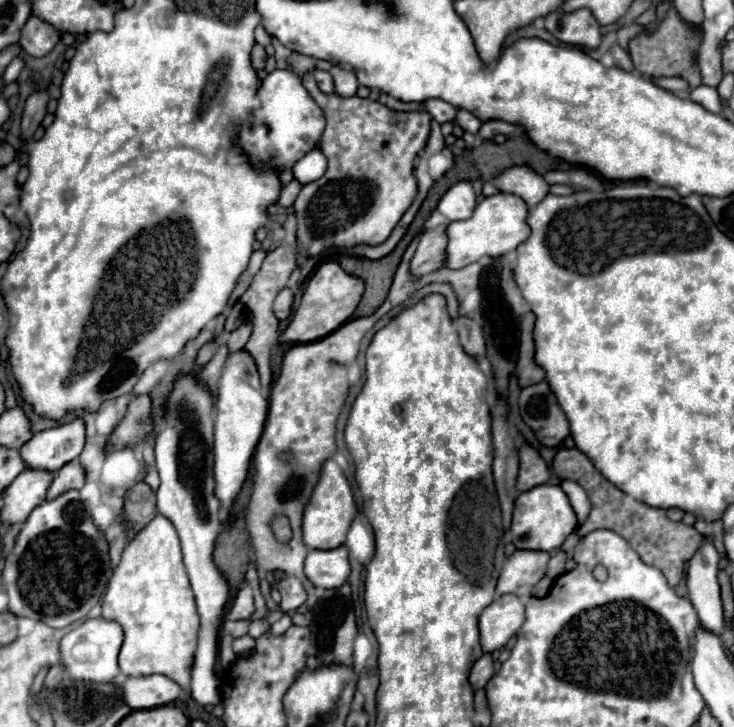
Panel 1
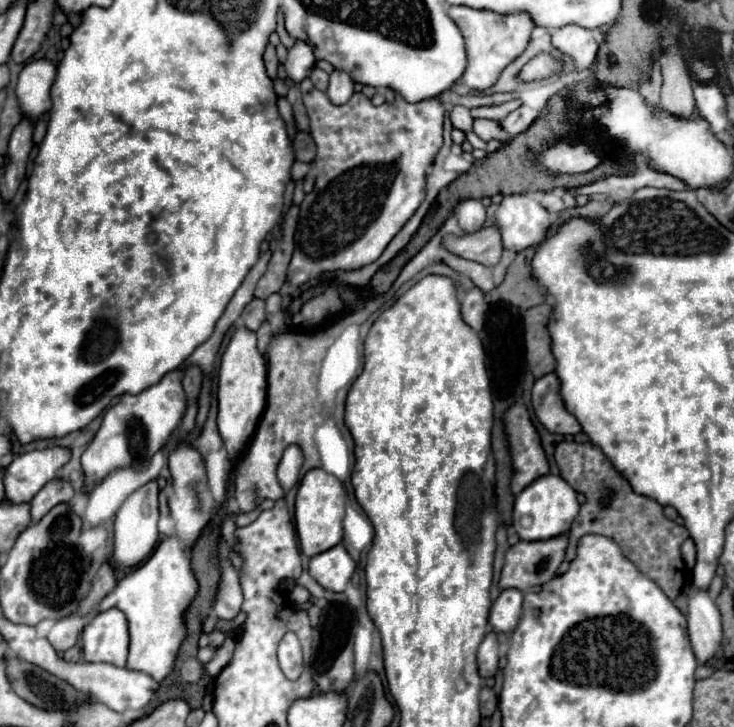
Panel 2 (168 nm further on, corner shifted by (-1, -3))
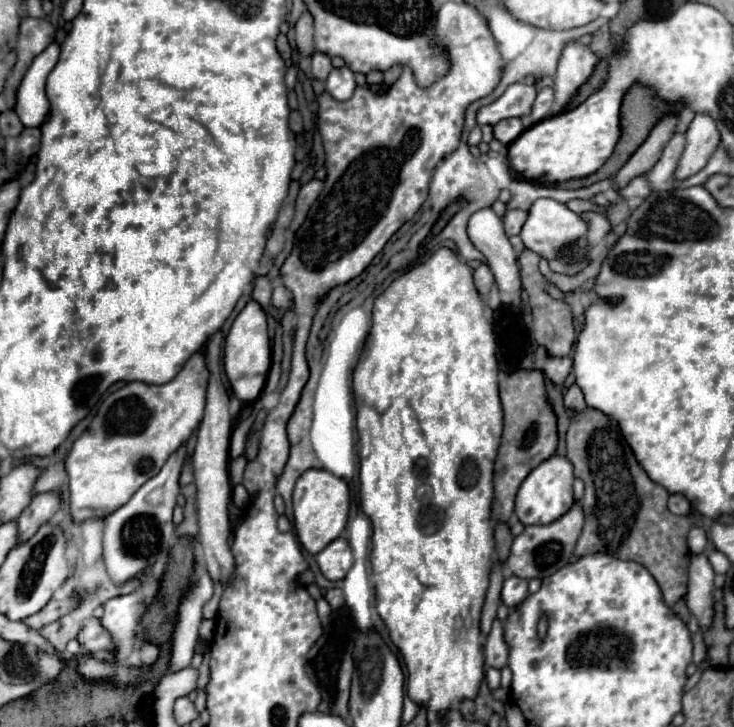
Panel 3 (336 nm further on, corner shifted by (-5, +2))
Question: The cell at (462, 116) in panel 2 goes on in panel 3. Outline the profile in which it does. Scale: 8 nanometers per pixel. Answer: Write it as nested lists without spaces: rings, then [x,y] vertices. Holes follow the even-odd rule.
[[[513,84],[505,90],[505,94],[501,98],[497,98],[495,102],[491,102],[487,106],[481,106],[477,110],[477,124],[479,126],[497,124],[499,120],[505,120],[505,118],[527,116],[531,106],[533,106],[535,96],[537,96],[535,86]]]

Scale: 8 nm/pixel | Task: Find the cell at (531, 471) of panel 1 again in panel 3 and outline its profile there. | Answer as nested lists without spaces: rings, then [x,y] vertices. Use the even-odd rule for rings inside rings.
[[[517,370],[505,376],[499,384],[501,406],[505,414],[505,426],[501,436],[501,446],[495,460],[495,500],[493,518],[509,522],[515,506],[515,494],[521,482],[529,476],[533,468],[551,458],[557,448],[557,418],[545,400],[545,378],[541,370]]]

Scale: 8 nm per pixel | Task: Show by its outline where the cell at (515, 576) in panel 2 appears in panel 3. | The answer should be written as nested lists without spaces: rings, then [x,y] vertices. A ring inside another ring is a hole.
[[[573,506],[565,516],[559,520],[547,524],[547,526],[525,526],[525,530],[513,540],[511,554],[507,558],[507,570],[519,578],[531,580],[531,578],[547,578],[555,574],[559,568],[569,564],[569,558],[573,554],[575,542],[583,528],[583,510],[581,506]]]

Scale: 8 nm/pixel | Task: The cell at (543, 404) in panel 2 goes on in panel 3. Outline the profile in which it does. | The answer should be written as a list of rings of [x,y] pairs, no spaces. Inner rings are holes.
[[[537,348],[537,368],[543,370],[547,380],[561,386],[571,372],[571,358],[551,358],[545,348]]]

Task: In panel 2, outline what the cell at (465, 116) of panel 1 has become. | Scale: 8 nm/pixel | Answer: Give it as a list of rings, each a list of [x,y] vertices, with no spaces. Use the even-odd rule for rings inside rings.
[[[475,119],[475,127],[473,131],[483,139],[483,141],[491,141],[491,139],[497,139],[501,143],[509,141],[509,135],[507,131],[501,127],[499,121],[489,121],[489,119]]]

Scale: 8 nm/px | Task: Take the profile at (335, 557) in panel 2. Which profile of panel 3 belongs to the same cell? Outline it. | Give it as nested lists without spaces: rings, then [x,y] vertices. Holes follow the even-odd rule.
[[[337,538],[333,540],[327,548],[323,548],[317,556],[317,564],[323,572],[325,578],[337,582],[337,580],[343,580],[347,576],[347,572],[351,570],[355,558],[353,558],[353,552],[347,544],[345,538]]]

